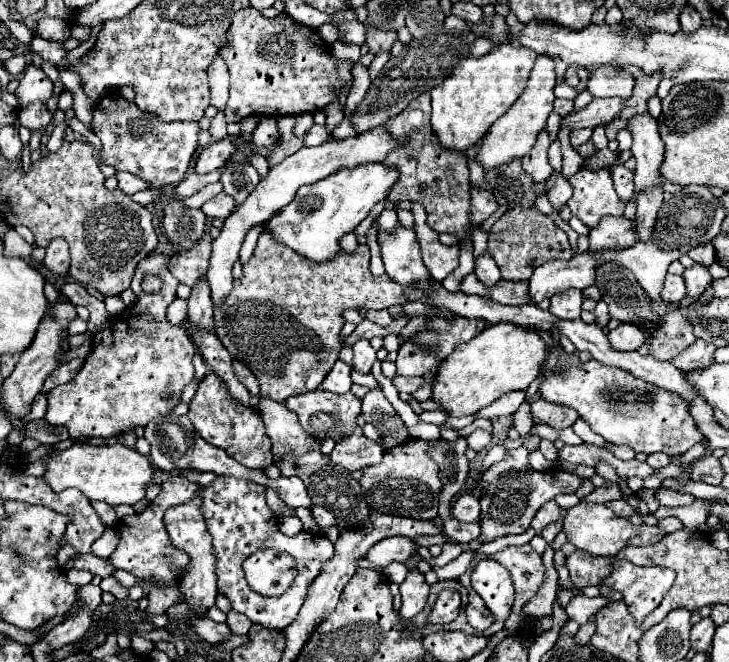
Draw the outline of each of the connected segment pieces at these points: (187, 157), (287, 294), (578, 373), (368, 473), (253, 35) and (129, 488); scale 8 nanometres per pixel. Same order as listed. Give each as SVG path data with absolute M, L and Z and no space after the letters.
M109 97L99 103L93 111L93 133L101 139L99 159L117 171L129 171L151 183L153 189L163 189L179 183L185 177L185 171L191 163L191 157L197 149L199 125L197 123L161 123L153 115L133 113L127 107L133 107L129 101L119 99L123 105L109 103Z
M263 231L257 247L247 263L243 263L243 277L233 279L233 291L223 299L221 307L213 309L215 335L223 347L241 363L245 363L259 381L261 395L273 401L285 401L293 395L313 391L321 385L341 351L341 327L345 325L345 309L387 309L391 305L405 305L407 299L397 281L389 275L373 277L369 271L369 247L359 245L357 251L339 251L331 261L311 261L297 251L277 243L273 235Z
M523 327L531 329L541 335L541 339L547 345L547 351L557 347L559 361L555 367L555 373L545 369L543 383L539 385L539 395L549 401L563 407L573 407L579 417L589 423L589 427L603 435L609 443L615 445L629 445L635 449L635 453L655 453L663 451L667 455L683 455L687 449L691 449L695 443L705 441L705 435L699 431L695 419L689 415L689 403L681 399L677 393L669 393L657 385L645 383L627 371L621 371L617 367L607 367L595 359L587 363L579 363L575 353L565 353L559 345L553 343L553 337L549 331L541 331L535 327Z
M422 439L413 440L387 449L379 465L365 467L359 485L367 505L377 513L433 521L437 517L437 503L441 493L439 467L427 457L431 443Z
M253 7L239 9L239 11L231 17L231 27L227 29L227 45L223 45L219 53L221 53L221 57L223 57L225 65L227 65L227 69L229 69L229 75L231 75L231 89L229 89L229 91L231 91L231 95L229 95L229 103L227 103L225 111L223 111L223 113L225 113L225 121L227 121L227 123L237 123L237 121L241 121L241 119L245 119L245 117L249 117L249 115L281 117L281 115L315 113L315 111L323 109L325 105L333 103L333 99L337 99L337 97L339 97L341 87L343 87L343 85L351 85L351 79L353 79L353 75L351 75L353 61L349 61L349 59L337 59L337 57L329 51L329 45L321 39L319 31L315 31L315 29L311 29L311 27L305 27L305 25L301 25L301 23L293 21L293 19L291 19L289 15L285 15L285 13L281 13L281 15L273 17L273 19L267 19L267 17L263 17L263 15L261 15L257 9L253 9Z
M75 441L69 449L55 451L49 459L45 459L45 463L47 469L43 479L55 493L67 487L77 487L87 499L105 501L109 505L135 505L145 497L145 489L153 481L153 467L149 459L121 443L97 447Z

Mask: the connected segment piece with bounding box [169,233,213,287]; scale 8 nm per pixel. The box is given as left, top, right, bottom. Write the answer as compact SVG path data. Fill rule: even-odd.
M205 233L203 239L199 239L199 243L193 249L179 253L179 255L173 255L169 261L171 275L175 275L177 281L193 287L199 281L199 277L203 273L207 273L211 243L213 243L213 237L209 233Z

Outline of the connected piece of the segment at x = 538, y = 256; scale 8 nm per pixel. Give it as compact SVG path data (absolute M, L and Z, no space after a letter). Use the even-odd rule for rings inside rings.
M535 207L509 209L489 231L489 253L493 255L503 279L529 279L533 271L551 259L571 259L573 251L567 233Z

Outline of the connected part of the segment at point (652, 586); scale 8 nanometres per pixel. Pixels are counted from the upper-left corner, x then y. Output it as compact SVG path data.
M617 561L605 585L623 595L629 611L639 623L661 603L675 581L675 571L665 567L637 567L629 561Z

